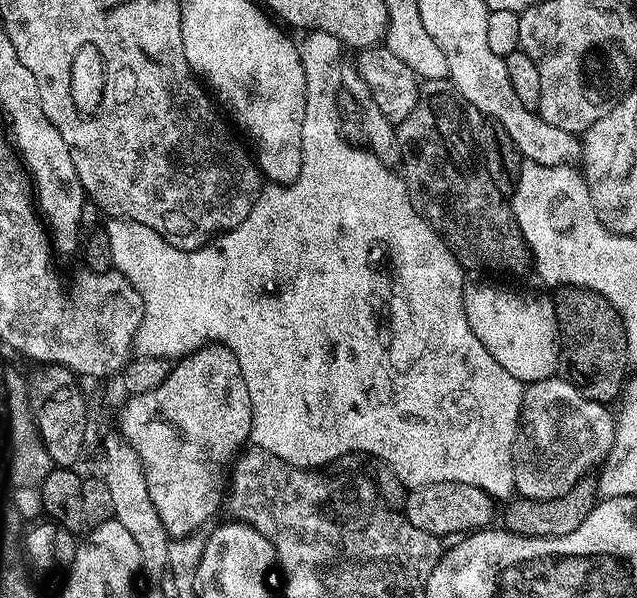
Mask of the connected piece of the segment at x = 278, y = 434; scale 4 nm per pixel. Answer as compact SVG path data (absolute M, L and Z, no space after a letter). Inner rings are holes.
M315 27L312 29L314 29L312 33L309 34L304 41L301 41L301 44L299 45L299 58L301 59L303 70L305 71L305 119L303 120L303 126L301 127L303 162L301 163L301 171L297 175L295 181L288 185L276 185L271 183L266 187L260 188L258 197L256 197L255 202L251 205L251 209L247 212L247 218L245 218L239 225L234 225L231 229L210 238L206 243L200 244L203 245L200 249L187 249L191 247L180 247L174 240L164 237L162 233L158 233L149 227L145 227L145 223L128 221L125 217L111 217L110 220L108 220L109 223L106 222L105 228L109 235L111 264L132 281L135 285L135 289L138 290L139 294L143 297L143 318L139 324L138 331L135 333L135 343L133 346L134 352L145 357L166 358L168 356L167 353L175 353L174 355L186 354L187 348L189 348L190 345L194 345L194 340L202 340L205 336L219 336L226 338L231 345L235 345L235 351L236 353L239 353L239 360L242 361L243 367L245 367L245 373L247 373L247 383L251 386L251 398L252 401L254 401L255 409L255 433L261 435L265 450L277 455L282 461L290 462L291 465L299 466L302 462L309 461L312 457L321 454L330 457L334 462L334 456L336 453L351 455L351 453L359 452L359 455L365 455L370 450L376 450L382 453L382 464L390 465L392 471L397 474L404 486L414 487L416 485L427 485L430 481L439 480L465 481L470 485L481 487L493 499L499 499L499 497L503 497L502 499L510 498L512 494L516 492L511 444L515 441L519 421L519 411L523 406L524 382L520 380L520 378L510 374L509 371L507 371L505 367L503 367L501 363L490 354L490 351L486 349L485 344L481 343L481 339L479 339L477 335L473 333L472 328L469 327L468 320L464 320L463 310L460 308L459 300L459 270L455 266L455 261L452 261L451 254L447 253L447 249L443 247L443 244L440 244L439 238L435 237L434 233L431 233L431 230L427 229L427 226L424 225L423 221L419 221L417 207L413 207L413 203L409 199L409 191L407 190L407 185L403 182L402 176L400 176L391 165L378 157L378 155L376 155L370 148L364 147L364 149L362 149L359 145L350 145L350 143L347 142L347 137L343 134L343 125L339 122L339 88L342 90L345 85L345 68L343 69L342 61L343 51L339 47L341 41L336 34L330 33L328 29L322 27ZM267 323L295 323L297 327L267 327ZM273 333L275 333L275 335L283 333L283 335L291 335L291 337L295 337L297 353L295 353L293 359L289 359L289 361L285 359L285 361L283 361L283 357L281 357L281 361L279 361L279 355L277 355L277 363L275 363L275 357L273 357L273 361L261 357L263 351L267 351L267 349L263 347L263 345L265 345L263 339L265 339L265 337L271 337ZM281 407L283 407L283 411L285 411L285 421L261 421L261 417L263 417L263 409L265 409L265 411L267 411L267 409L281 411ZM291 407L293 407L293 421L291 421L291 417L289 417L289 421L287 421L287 409L291 409Z

